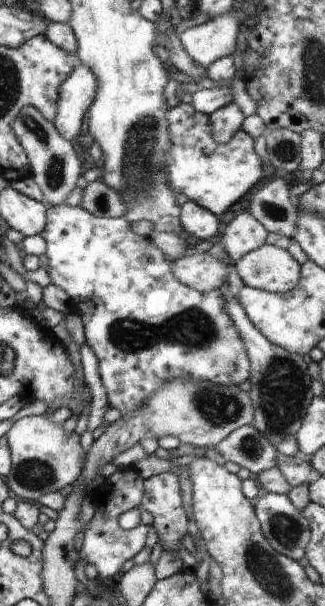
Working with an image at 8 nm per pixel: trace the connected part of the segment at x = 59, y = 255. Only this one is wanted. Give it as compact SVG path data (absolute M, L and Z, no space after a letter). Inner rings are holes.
M63 203L47 207L46 219L47 222L41 236L47 241L46 255L49 258L49 264L46 268L47 274L49 274L53 285L61 287L68 294L71 304L83 321L85 344L91 347L93 354L97 357L98 371L111 407L117 408L122 415L140 411L146 400L161 389L165 381L181 379L185 375L195 380L211 381L221 386L233 385L234 387L239 387L241 382L249 378L252 369L250 358L246 353L240 334L231 320L229 311L226 309L226 298L220 289L200 293L198 290L179 282L173 274L174 262L169 259L169 255L166 255L149 236L140 234L136 225L127 222L123 217L96 217L81 206L70 207Z

